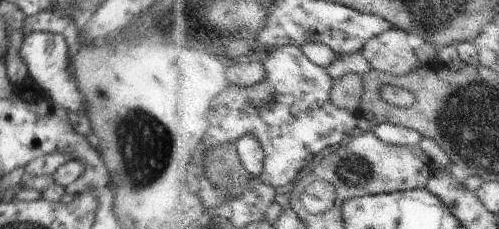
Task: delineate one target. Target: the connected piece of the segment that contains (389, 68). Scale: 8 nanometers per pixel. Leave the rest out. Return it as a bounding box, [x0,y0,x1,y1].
[362,28,421,77]

